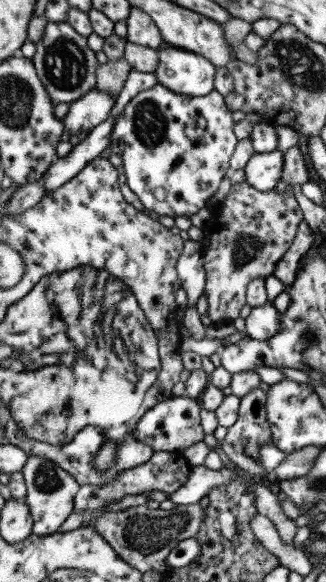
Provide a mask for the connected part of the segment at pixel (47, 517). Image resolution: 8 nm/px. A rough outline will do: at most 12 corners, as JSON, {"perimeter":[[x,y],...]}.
{"perimeter":[[44,457],[20,471],[32,534],[55,533],[80,486]]}

